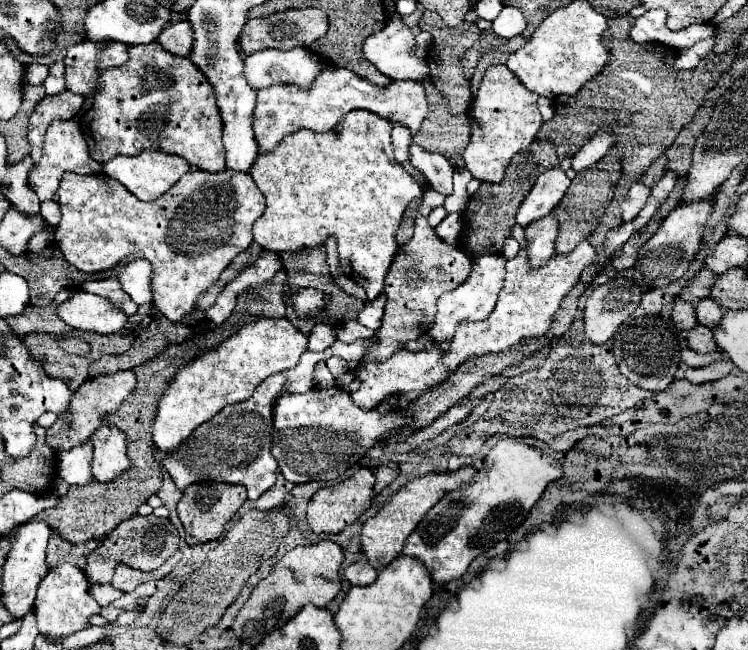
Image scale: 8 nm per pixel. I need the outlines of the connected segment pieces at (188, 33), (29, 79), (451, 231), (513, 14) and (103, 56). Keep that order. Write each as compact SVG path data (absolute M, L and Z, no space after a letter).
M184 19L184 21L176 21L170 27L166 27L160 33L158 43L174 55L188 57L192 53L192 45L194 45L194 29L192 29L190 21Z
M30 63L24 69L24 83L26 85L40 85L48 77L48 65Z
M448 215L436 229L436 235L450 243L450 245L456 245L458 239L460 239L460 231L462 231L462 223L460 223L460 215Z
M504 7L502 13L492 21L494 33L504 39L520 35L524 31L524 27L526 27L526 19L516 7Z
M110 43L98 57L100 57L100 71L104 71L104 69L108 69L108 67L118 67L118 65L122 65L122 63L126 63L126 59L128 59L128 55L126 55L126 49L128 49L128 45L124 45L124 43Z

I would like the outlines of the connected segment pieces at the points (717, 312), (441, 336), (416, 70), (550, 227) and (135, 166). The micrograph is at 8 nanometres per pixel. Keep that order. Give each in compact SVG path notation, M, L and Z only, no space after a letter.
M710 297L700 299L696 303L696 319L700 325L704 325L708 329L712 329L716 323L720 323L722 313L724 313L724 309L716 301L712 301Z
M484 253L474 261L470 277L460 287L444 293L438 299L438 313L436 313L436 319L434 319L428 333L434 337L436 343L442 345L442 349L446 349L446 341L454 335L456 323L460 323L460 321L482 321L492 313L496 299L498 299L498 293L504 285L504 275L506 275L504 273L504 257Z
M398 13L392 15L382 31L372 33L364 41L362 51L376 69L392 79L424 79L430 75L426 61L416 55L412 31Z
M554 213L548 217L542 217L536 223L530 223L526 227L526 239L528 239L528 257L532 267L542 267L548 257L554 255L554 241L558 237L558 219Z
M142 151L134 157L114 157L104 163L104 173L118 179L130 193L134 193L140 201L154 201L164 195L184 173L188 173L190 165L178 155L158 153L158 151Z

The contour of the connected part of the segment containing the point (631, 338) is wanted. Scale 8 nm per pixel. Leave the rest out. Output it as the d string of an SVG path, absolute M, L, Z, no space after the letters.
M662 311L660 315L644 315L644 319L636 319L632 313L614 333L614 359L622 375L640 389L664 391L674 381L680 351L680 335L670 319L670 311Z

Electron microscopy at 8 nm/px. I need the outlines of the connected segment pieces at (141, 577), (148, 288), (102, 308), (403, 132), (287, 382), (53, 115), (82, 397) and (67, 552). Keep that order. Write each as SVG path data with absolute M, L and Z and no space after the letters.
M180 551L172 559L168 559L160 569L154 569L154 571L138 571L138 569L128 567L126 563L120 563L120 565L116 565L112 587L120 589L120 591L134 591L140 583L146 583L152 579L162 579L164 575L168 575L176 567L178 561L180 561Z
M136 259L128 263L120 273L118 281L124 285L124 291L138 305L152 303L152 263L148 259Z
M80 289L68 301L60 303L56 313L70 327L98 335L112 335L128 323L128 315L110 299L100 299L100 295L90 295Z
M394 123L394 131L392 131L392 143L394 143L394 155L398 163L406 163L410 161L410 129L398 123Z
M374 337L368 341L356 341L356 343L336 341L332 347L328 347L322 353L310 353L310 351L302 353L296 367L268 377L264 383L260 383L260 387L256 387L250 399L224 407L220 415L214 415L210 421L200 425L188 437L188 441L178 447L178 451L160 459L162 465L168 469L170 477L182 491L190 483L198 483L198 481L224 481L224 483L244 485L248 489L248 499L256 501L266 489L270 489L276 483L276 477L280 473L276 459L270 453L272 433L274 433L272 411L274 411L276 399L282 393L310 391L314 387L314 367L318 361L326 361L330 355L340 355L348 363L356 365L358 359L372 343L374 343Z
M64 91L62 95L46 95L40 105L34 109L30 121L28 121L28 141L32 145L32 161L38 163L42 157L42 143L44 143L44 133L52 121L68 121L72 119L84 105L84 97Z
M132 369L118 371L114 375L98 375L84 381L80 389L72 395L72 401L68 405L68 415L60 415L58 421L46 431L48 445L56 447L58 451L64 451L88 439L96 431L96 427L100 427L100 423L106 421L106 417L112 415L122 405L122 401L134 391L134 387L136 387L136 375Z
M52 533L50 541L48 541L48 549L46 549L46 563L50 569L60 563L72 563L74 567L84 569L86 555L92 553L96 547L98 547L98 543L94 543L94 541L68 543L68 541L60 539L56 533Z

